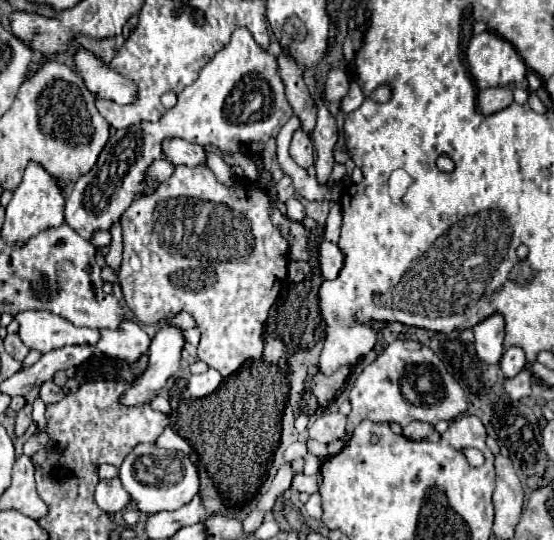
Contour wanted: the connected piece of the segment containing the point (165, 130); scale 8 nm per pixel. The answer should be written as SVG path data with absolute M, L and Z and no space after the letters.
M237 28L231 42L205 64L199 78L179 94L177 104L159 122L139 122L133 128L123 128L115 136L109 136L97 164L67 194L65 222L87 240L97 230L109 230L119 222L133 200L153 192L145 172L155 160L167 158L163 154L163 142L167 138L183 138L199 146L215 146L223 154L241 152L253 158L261 154L263 144L277 136L291 116L293 108L287 102L277 60L259 48L247 28Z

